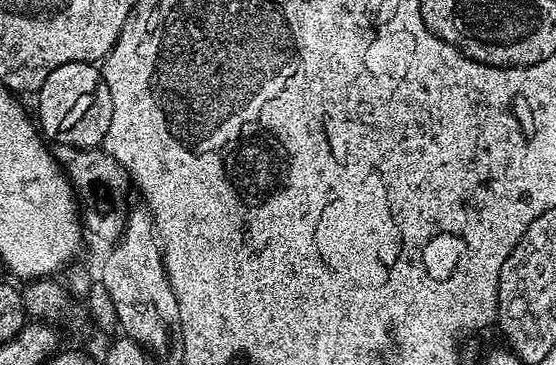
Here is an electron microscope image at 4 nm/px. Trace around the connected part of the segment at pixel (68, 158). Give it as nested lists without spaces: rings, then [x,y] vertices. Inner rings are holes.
[[[56,146],[56,160],[68,175],[72,189],[76,191],[82,203],[82,220],[86,230],[107,244],[115,244],[124,231],[126,205],[124,206],[124,189],[130,186],[130,175],[112,154],[103,148],[79,150],[76,146]],[[108,190],[112,193],[112,202],[108,199]]]

